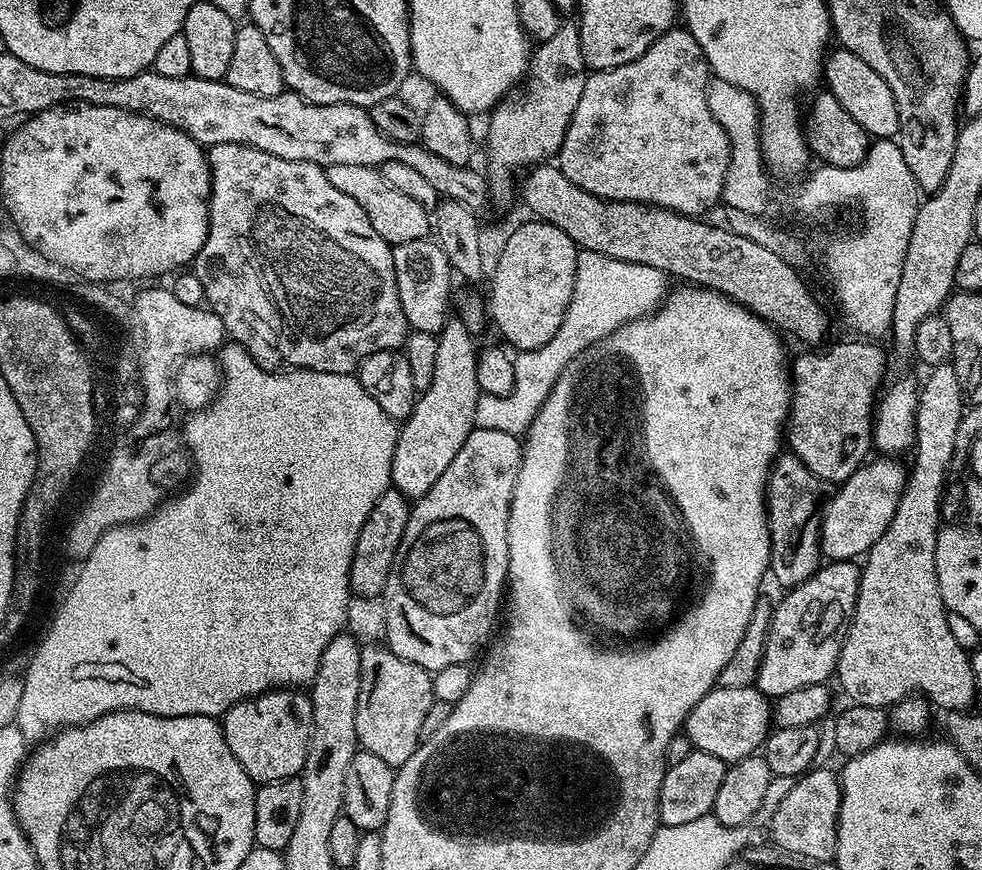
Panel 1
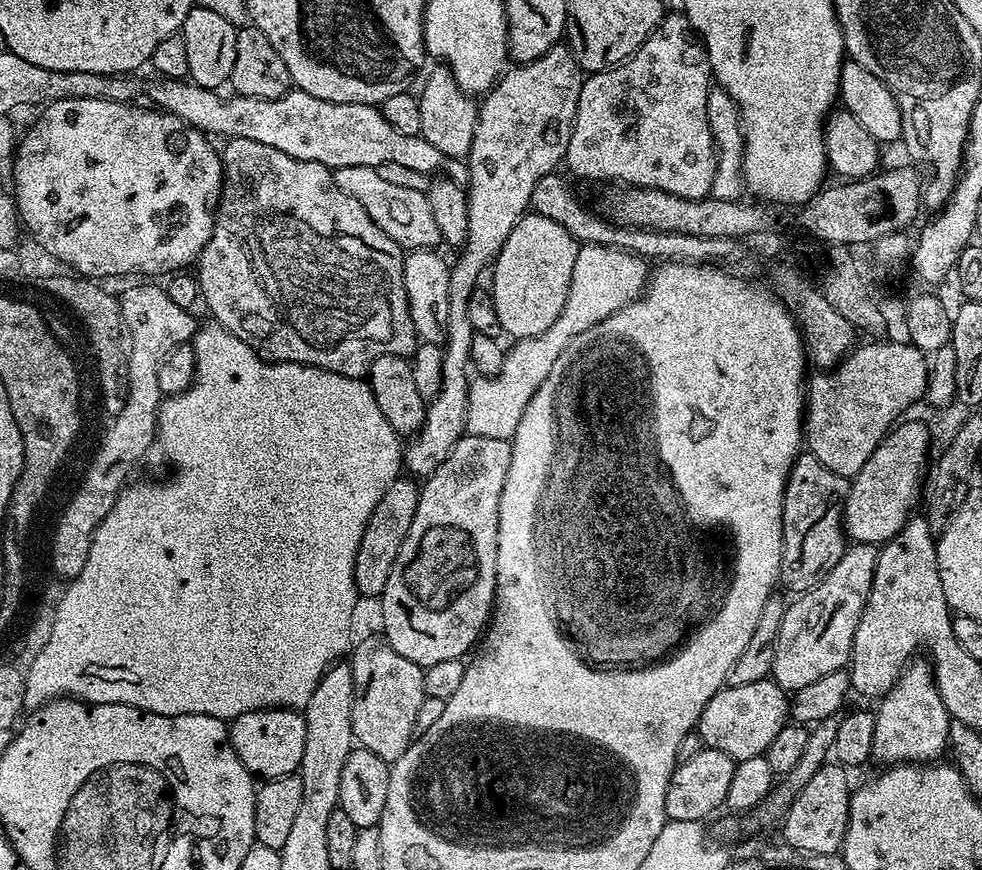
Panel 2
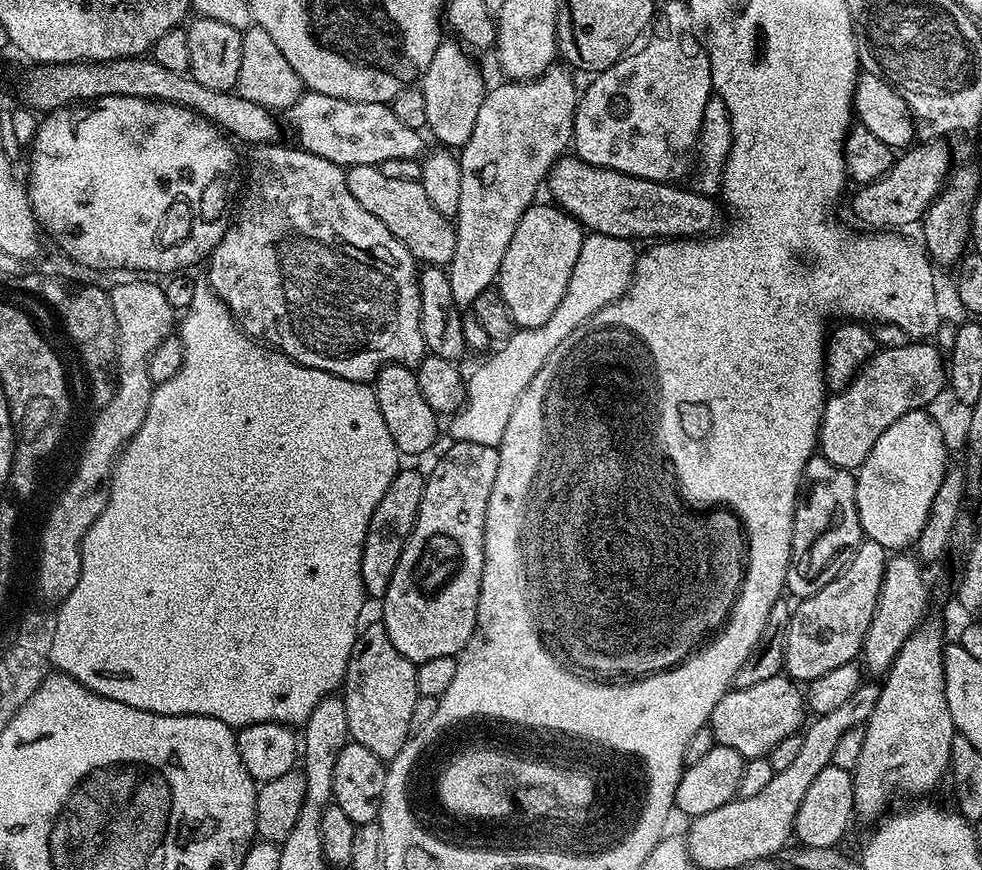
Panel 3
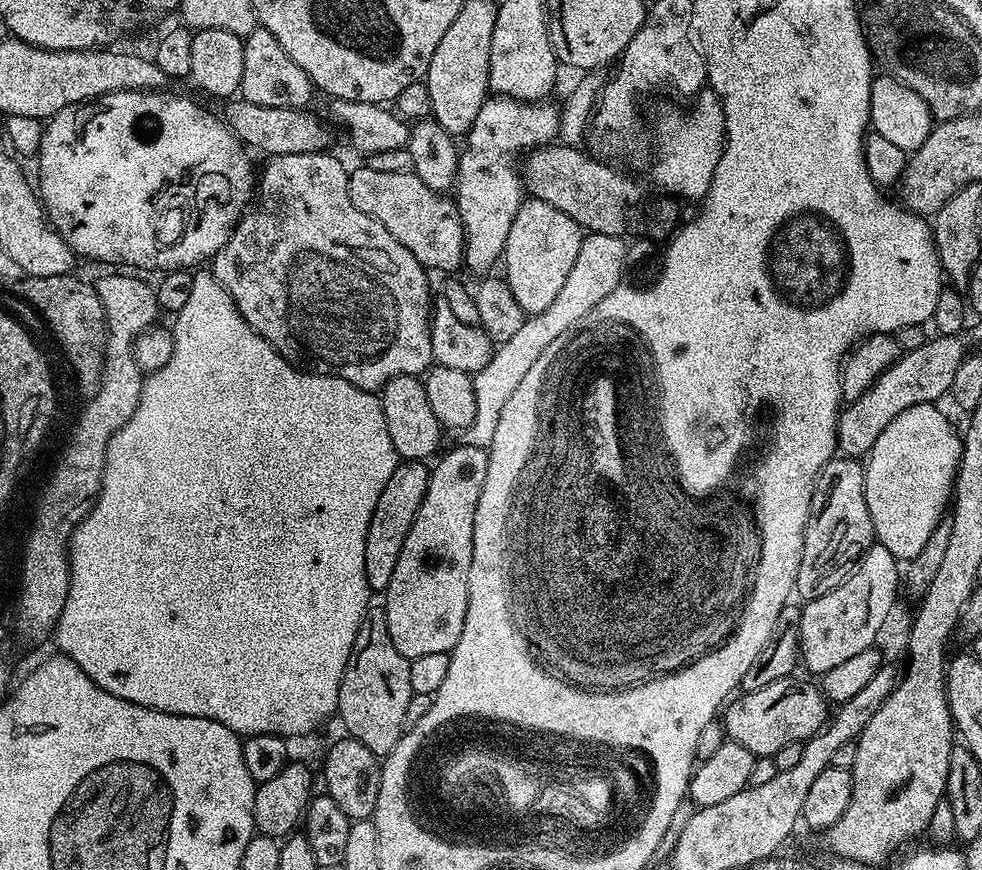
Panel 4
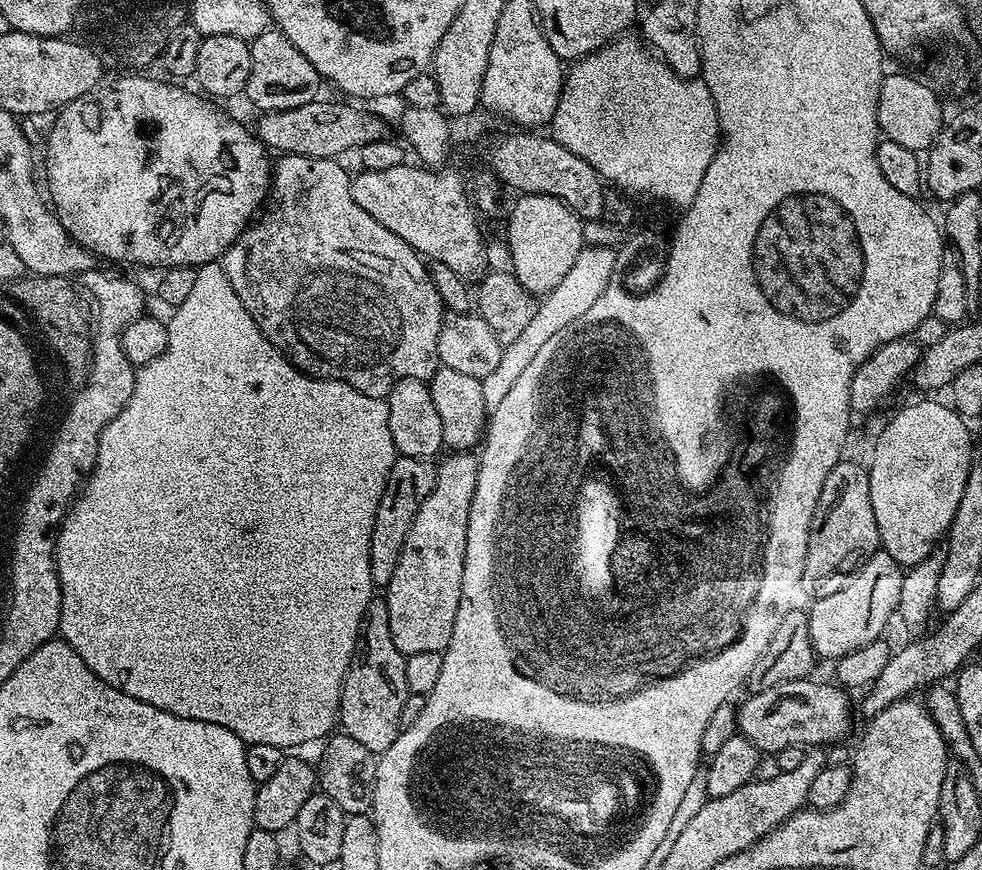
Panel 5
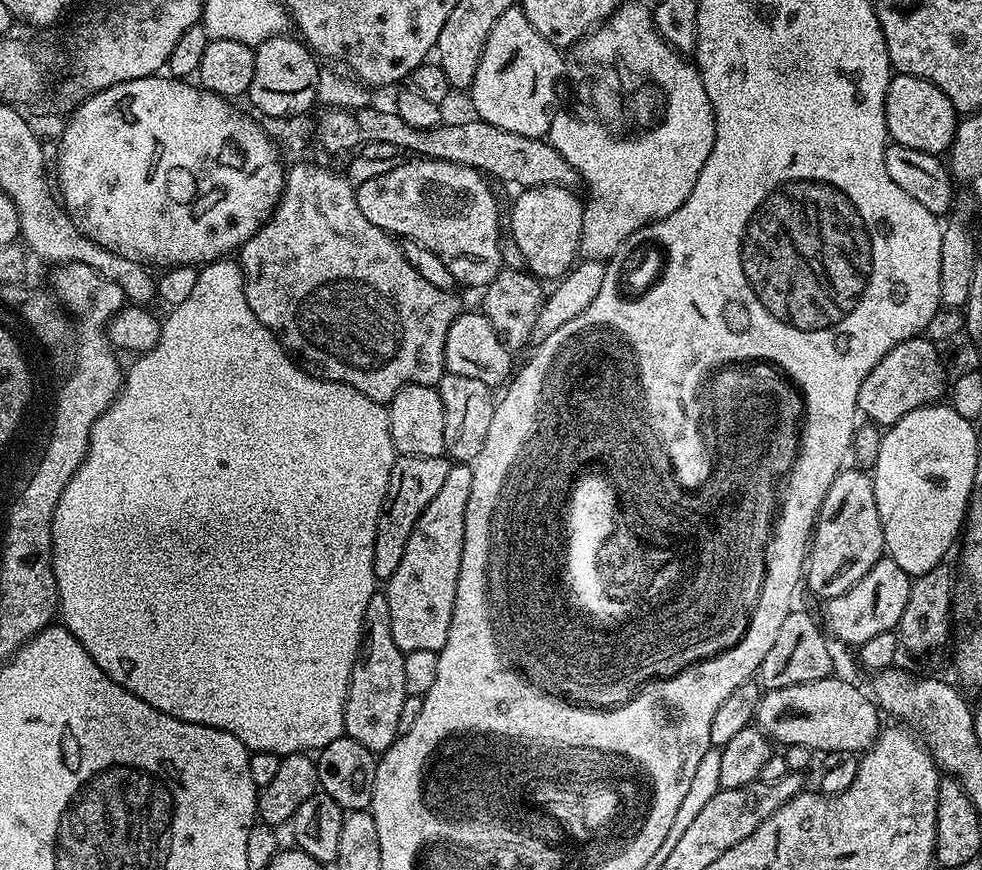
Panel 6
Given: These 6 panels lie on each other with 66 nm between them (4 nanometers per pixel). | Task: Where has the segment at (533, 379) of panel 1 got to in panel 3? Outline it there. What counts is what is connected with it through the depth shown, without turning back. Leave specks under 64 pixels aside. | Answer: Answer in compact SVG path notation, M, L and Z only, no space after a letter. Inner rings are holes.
M596 233L585 235L582 250L578 250L578 262L574 262L574 274L570 274L570 286L566 286L558 310L554 310L542 326L513 331L512 337L503 341L487 357L489 360L485 364L478 365L472 376L470 372L464 390L464 406L455 417L455 442L478 442L478 446L499 448L502 434L506 434L506 422L510 422L510 414L518 398L522 398L522 390L526 390L534 374L542 370L542 362L554 354L558 342L569 336L581 322L623 296L632 283L637 259L638 250L631 240Z

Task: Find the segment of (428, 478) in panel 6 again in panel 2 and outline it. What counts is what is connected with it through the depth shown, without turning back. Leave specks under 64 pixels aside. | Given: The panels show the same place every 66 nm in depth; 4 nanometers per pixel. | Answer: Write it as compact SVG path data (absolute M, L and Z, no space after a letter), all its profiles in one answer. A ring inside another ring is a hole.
M398 478L386 486L386 494L382 494L378 506L374 506L374 514L370 514L370 522L366 522L364 527L362 542L358 542L358 554L354 558L354 582L361 597L379 598L383 594L390 570L394 570L394 558L398 558L398 550L402 550L406 534L410 534L410 522L414 522L414 510L418 510L420 488L415 479L404 479Z

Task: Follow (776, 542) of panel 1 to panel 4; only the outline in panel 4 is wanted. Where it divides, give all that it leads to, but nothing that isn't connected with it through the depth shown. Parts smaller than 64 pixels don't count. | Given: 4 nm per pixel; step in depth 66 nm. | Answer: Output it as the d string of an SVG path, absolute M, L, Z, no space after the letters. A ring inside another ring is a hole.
M837 455L828 460L824 469L816 479L816 489L812 491L812 501L808 511L808 520L804 524L802 538L802 562L798 562L798 578L796 579L795 595L801 596L801 601L807 602L834 590L852 573L852 569L864 557L867 548L871 548L876 535L870 522L870 510L866 510L866 478L864 464L859 459Z

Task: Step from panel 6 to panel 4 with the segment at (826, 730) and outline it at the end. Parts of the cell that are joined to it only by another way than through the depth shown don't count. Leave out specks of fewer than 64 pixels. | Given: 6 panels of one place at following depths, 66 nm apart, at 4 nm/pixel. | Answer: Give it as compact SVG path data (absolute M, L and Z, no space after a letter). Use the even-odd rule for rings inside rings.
M796 679L775 680L770 682L770 686L762 686L762 690L737 695L722 712L725 737L746 746L746 750L753 752L757 758L775 758L782 746L809 740L823 724L828 723L830 705L815 683L807 684Z

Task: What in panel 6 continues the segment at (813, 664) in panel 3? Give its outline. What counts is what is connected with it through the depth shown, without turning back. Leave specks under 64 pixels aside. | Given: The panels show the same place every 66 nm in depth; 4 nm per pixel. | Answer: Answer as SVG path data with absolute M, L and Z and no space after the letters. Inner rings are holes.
M886 554L881 556L866 574L862 574L862 578L858 578L858 582L854 582L854 586L850 586L850 590L838 594L823 605L823 623L826 628L828 623L827 631L833 637L836 635L842 643L853 646L870 642L874 634L893 631L900 623L902 610L906 610L906 598L910 598L912 582L913 577L908 576L906 570L898 566L898 562Z

